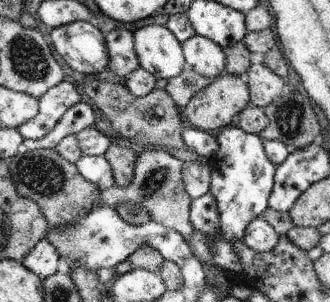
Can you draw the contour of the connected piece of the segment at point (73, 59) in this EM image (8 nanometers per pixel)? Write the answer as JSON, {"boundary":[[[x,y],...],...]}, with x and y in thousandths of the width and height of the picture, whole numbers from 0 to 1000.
{"boundary":[[[230,70],[161,93],[152,139],[218,232],[291,255],[327,225],[330,179],[318,123],[285,79]]]}

